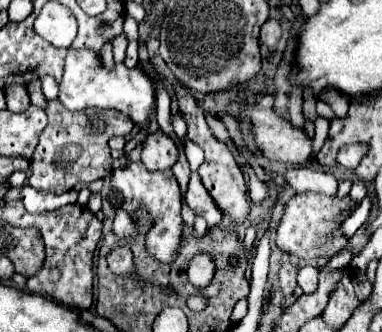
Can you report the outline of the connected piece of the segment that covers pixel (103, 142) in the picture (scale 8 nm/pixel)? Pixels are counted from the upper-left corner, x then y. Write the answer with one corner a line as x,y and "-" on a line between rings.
48,100
46,106
48,114
48,126
40,134
40,142
32,156
32,174
28,178
30,186
44,192
62,194
70,188
74,188
78,182
94,182
98,178
104,178
112,170
112,156
108,148
110,136
126,136
134,122
116,110
80,110
70,112
64,110
60,100

